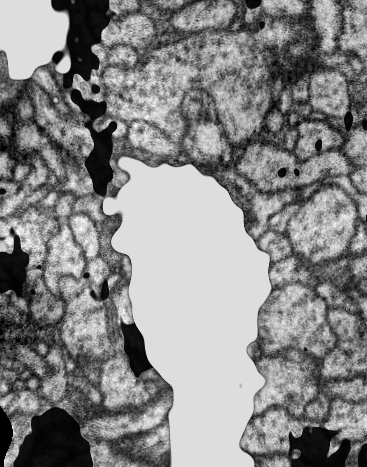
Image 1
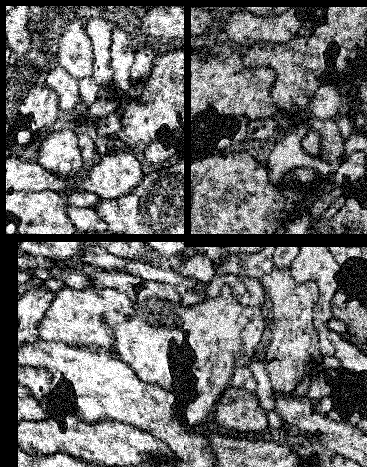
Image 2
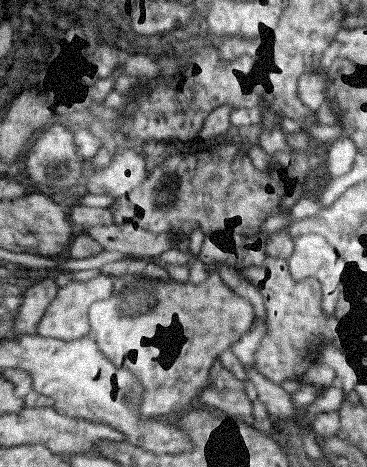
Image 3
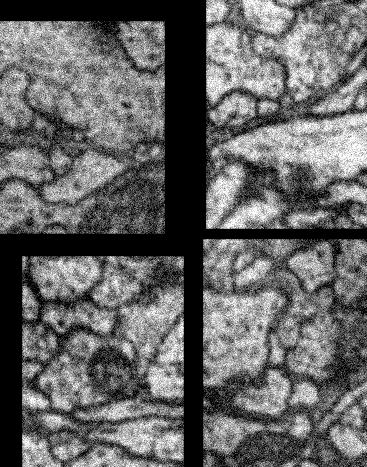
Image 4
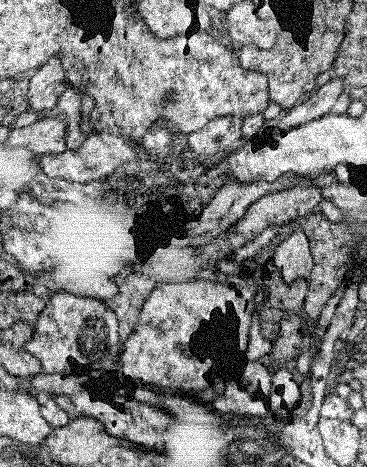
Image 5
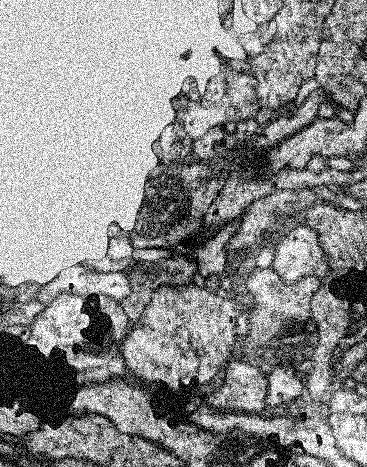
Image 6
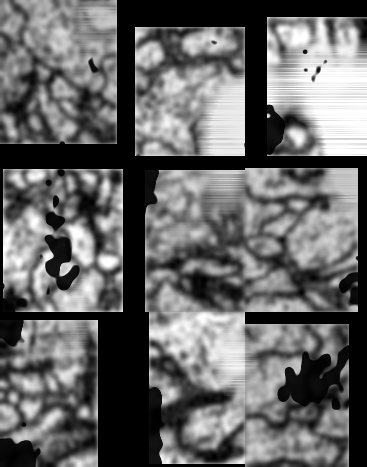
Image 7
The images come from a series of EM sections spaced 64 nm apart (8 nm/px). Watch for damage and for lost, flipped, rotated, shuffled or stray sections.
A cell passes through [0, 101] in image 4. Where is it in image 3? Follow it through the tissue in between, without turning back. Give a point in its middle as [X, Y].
[28, 113]

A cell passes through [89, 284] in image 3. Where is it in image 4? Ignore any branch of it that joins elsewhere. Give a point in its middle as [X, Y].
[91, 370]

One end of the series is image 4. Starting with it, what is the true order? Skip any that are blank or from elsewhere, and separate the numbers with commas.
4, 5, 6, 1, 7, 2, 3

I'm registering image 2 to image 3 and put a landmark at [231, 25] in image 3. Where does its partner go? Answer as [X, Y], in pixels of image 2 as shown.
[250, 36]

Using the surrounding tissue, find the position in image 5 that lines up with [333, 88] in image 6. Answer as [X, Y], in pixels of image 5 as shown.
[350, 83]

